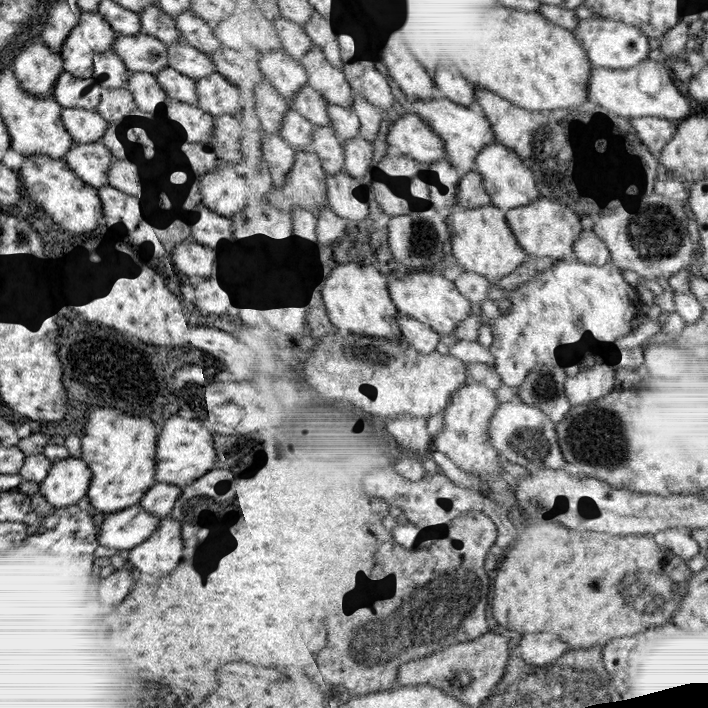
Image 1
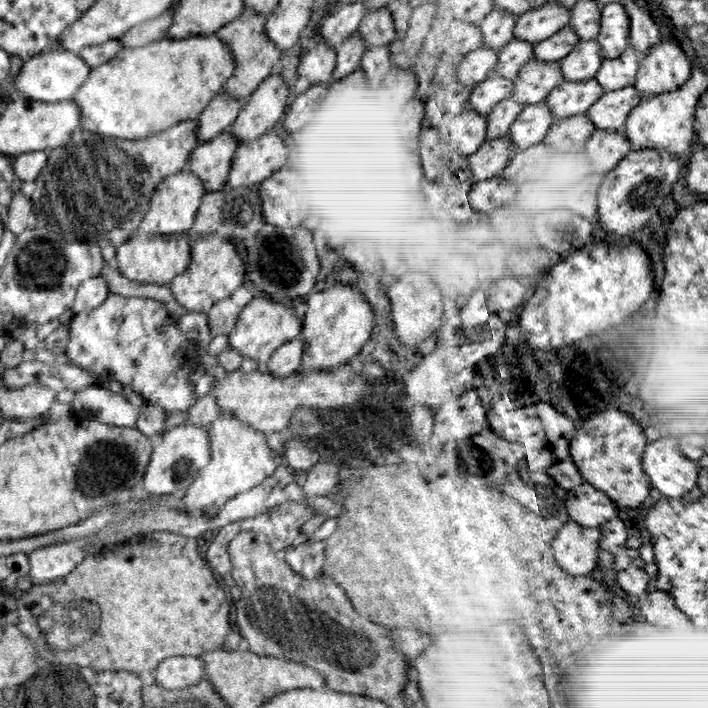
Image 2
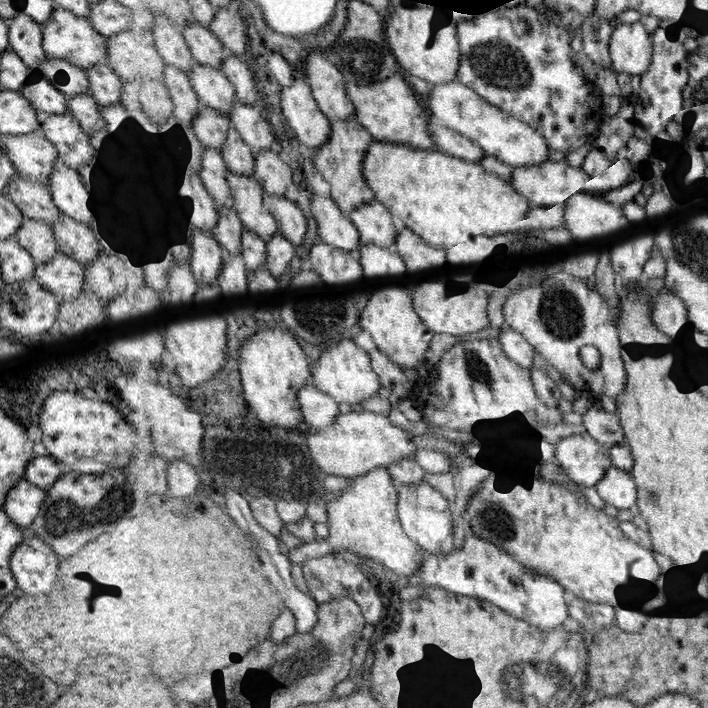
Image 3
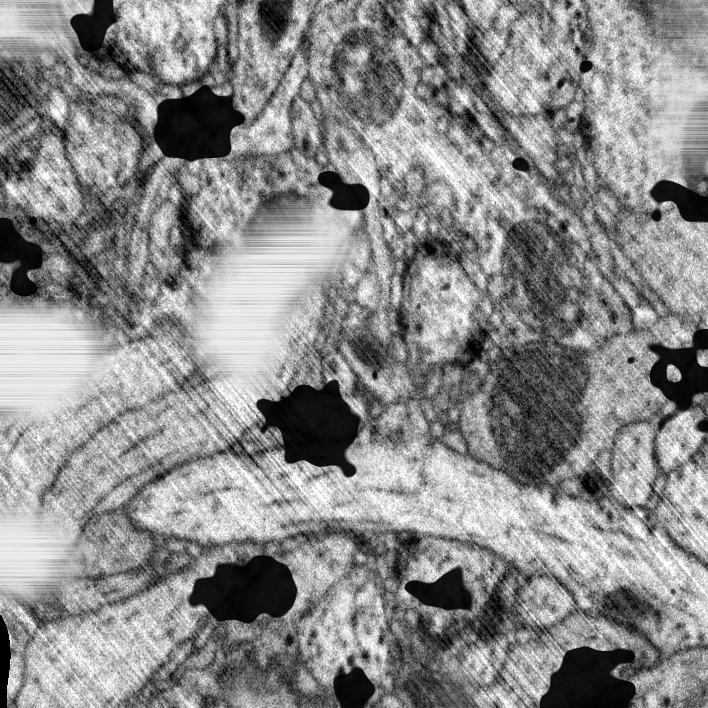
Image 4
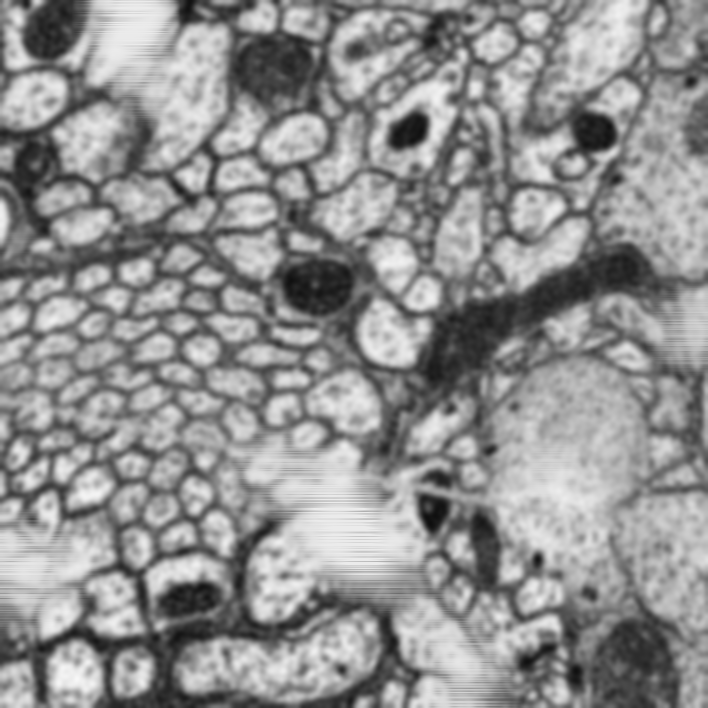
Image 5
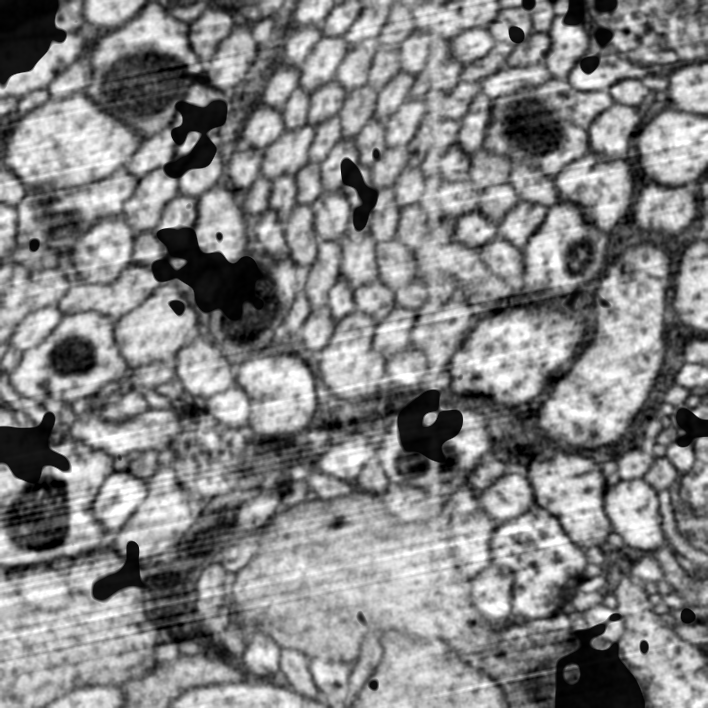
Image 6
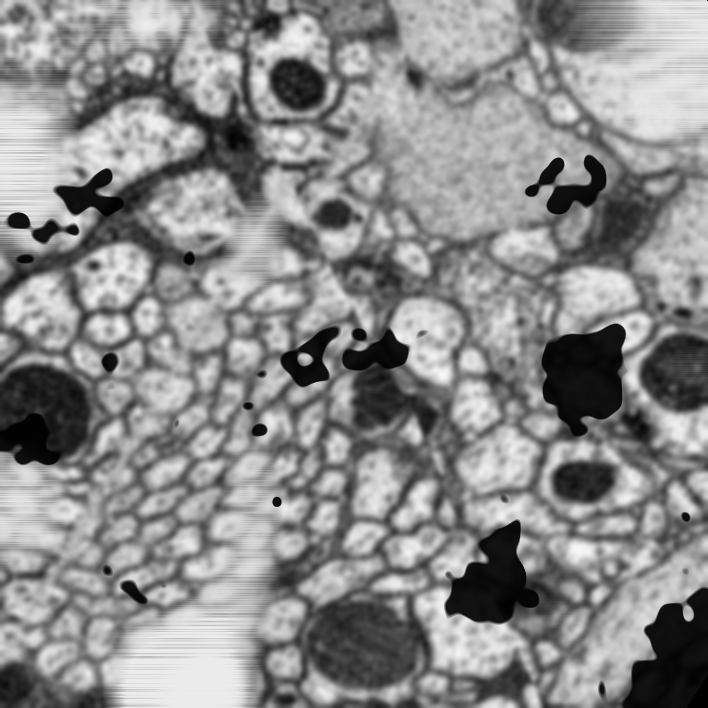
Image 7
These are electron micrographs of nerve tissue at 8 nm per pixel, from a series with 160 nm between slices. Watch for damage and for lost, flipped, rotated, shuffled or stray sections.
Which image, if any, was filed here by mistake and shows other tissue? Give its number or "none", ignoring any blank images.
4

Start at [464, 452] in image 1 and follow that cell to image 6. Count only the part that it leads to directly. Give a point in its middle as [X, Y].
[159, 523]

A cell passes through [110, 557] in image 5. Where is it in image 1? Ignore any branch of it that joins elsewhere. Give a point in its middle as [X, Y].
[84, 126]

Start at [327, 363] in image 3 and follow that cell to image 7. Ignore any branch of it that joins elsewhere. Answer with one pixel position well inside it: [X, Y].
[474, 405]

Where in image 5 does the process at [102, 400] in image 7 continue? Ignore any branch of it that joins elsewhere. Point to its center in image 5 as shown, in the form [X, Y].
[126, 505]

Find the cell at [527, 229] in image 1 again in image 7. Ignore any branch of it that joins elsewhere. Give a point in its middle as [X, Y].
[525, 511]

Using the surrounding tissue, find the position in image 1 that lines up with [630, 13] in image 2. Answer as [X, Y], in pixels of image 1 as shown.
[73, 38]

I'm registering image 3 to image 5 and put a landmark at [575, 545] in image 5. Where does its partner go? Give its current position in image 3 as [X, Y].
[112, 620]

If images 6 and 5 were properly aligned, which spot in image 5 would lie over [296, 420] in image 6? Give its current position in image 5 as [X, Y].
[431, 351]

